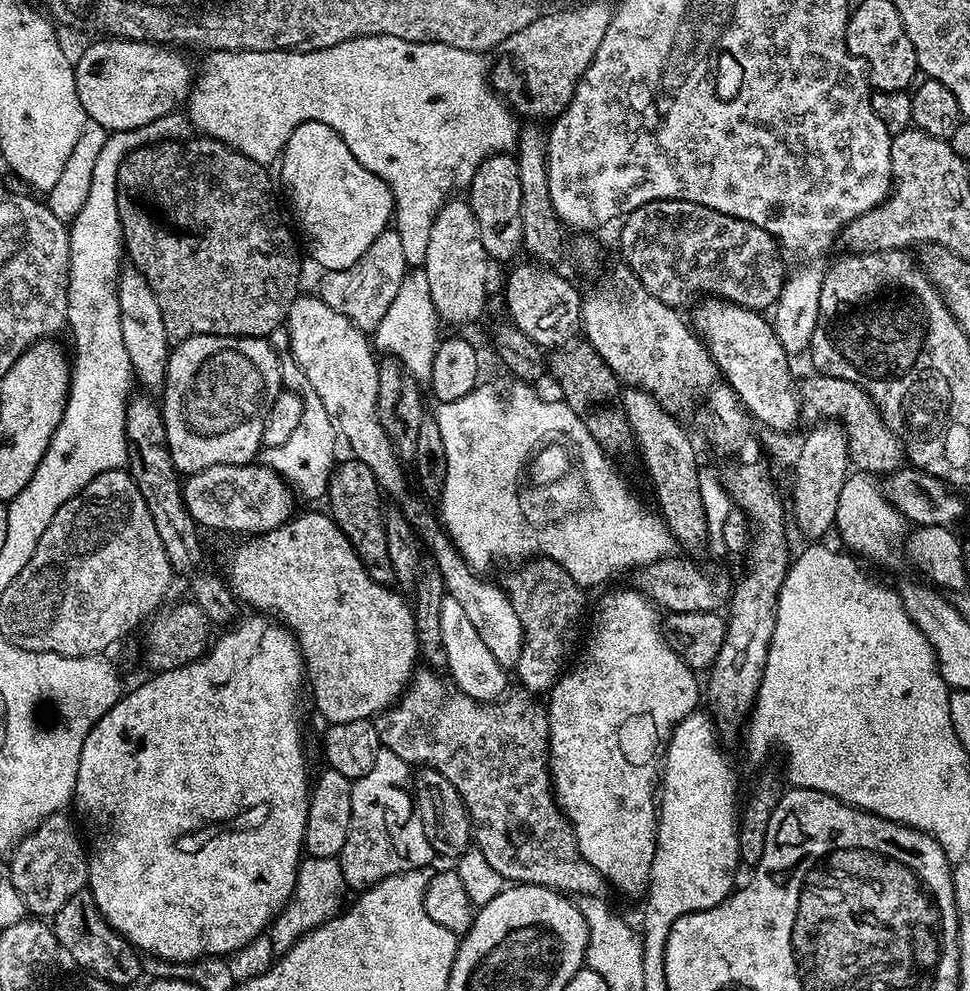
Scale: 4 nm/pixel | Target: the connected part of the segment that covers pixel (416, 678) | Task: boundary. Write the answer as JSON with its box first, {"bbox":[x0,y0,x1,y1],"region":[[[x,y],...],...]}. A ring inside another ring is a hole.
{"bbox":[374,666,606,898],"region":[[[427,666],[421,667],[421,669],[421,672],[420,669],[413,671],[408,687],[404,689],[400,699],[391,708],[385,708],[379,716],[375,717],[374,723],[378,730],[378,738],[381,745],[391,750],[394,754],[398,754],[398,758],[402,758],[409,766],[423,766],[438,770],[438,774],[442,774],[446,778],[446,782],[450,782],[450,786],[454,786],[454,790],[458,790],[458,794],[468,811],[468,816],[472,819],[475,847],[480,848],[487,862],[490,862],[494,870],[498,872],[505,882],[540,884],[544,888],[554,888],[556,891],[565,894],[577,892],[580,898],[599,897],[601,895],[600,891],[606,888],[604,876],[598,874],[598,870],[594,870],[594,866],[590,866],[590,862],[586,862],[586,858],[582,858],[582,854],[578,850],[578,842],[572,829],[572,823],[564,817],[564,811],[556,803],[556,793],[552,790],[552,773],[548,755],[547,707],[541,701],[539,704],[536,701],[539,699],[533,693],[525,690],[517,690],[518,692],[509,691],[503,698],[491,702],[475,700],[470,698],[470,694],[466,694],[456,684],[452,683],[451,679],[441,675],[439,671]]]}

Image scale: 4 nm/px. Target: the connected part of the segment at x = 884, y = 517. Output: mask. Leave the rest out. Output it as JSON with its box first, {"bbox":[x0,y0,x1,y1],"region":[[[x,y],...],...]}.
{"bbox":[834,474,906,568],"region":[[[868,474],[849,475],[848,481],[842,486],[842,494],[838,494],[834,528],[835,531],[840,531],[840,536],[850,551],[857,552],[884,568],[896,568],[900,560],[902,564],[902,537],[906,532],[906,521],[884,496],[881,485],[872,480],[875,479]]]}

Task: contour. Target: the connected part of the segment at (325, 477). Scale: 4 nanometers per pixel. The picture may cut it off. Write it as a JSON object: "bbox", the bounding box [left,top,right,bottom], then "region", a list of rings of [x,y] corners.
{"bbox":[259,326,340,500],"region":[[[282,326],[276,328],[268,340],[277,353],[280,353],[280,379],[283,387],[299,392],[303,406],[301,419],[297,423],[297,428],[290,434],[289,441],[284,442],[282,447],[264,448],[259,453],[259,461],[279,473],[299,495],[301,493],[310,500],[323,499],[328,493],[330,474],[338,458],[335,448],[340,444],[339,432],[328,415],[322,398],[318,396],[291,353],[288,353],[290,346],[287,329]]]}

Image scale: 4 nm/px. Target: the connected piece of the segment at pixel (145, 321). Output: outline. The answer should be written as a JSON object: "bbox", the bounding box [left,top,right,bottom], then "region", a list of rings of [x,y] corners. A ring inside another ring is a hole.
{"bbox":[117,266,170,389],"region":[[[128,266],[121,271],[117,282],[118,307],[121,311],[122,337],[126,351],[130,356],[135,379],[145,384],[145,389],[163,389],[168,370],[170,341],[166,334],[166,326],[162,322],[162,310],[158,306],[158,298],[146,282],[146,278],[135,266]]]}

